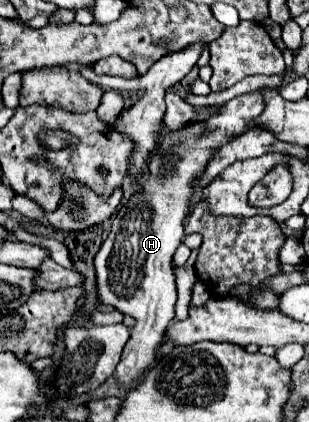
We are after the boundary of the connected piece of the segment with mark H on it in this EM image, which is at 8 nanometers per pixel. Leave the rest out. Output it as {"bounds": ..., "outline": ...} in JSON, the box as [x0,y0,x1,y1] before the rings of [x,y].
{"bounds":[94,88,266,386],"outline":[[[258,88],[250,94],[236,96],[220,106],[208,120],[186,124],[184,128],[166,134],[148,162],[148,174],[142,178],[140,188],[122,200],[112,218],[112,230],[98,250],[94,266],[100,302],[136,318],[136,326],[132,328],[132,336],[114,374],[120,386],[138,382],[152,368],[168,324],[174,320],[176,282],[172,256],[184,238],[182,222],[190,210],[194,184],[206,170],[214,152],[244,134],[248,124],[264,112],[264,92],[266,88]]]}

